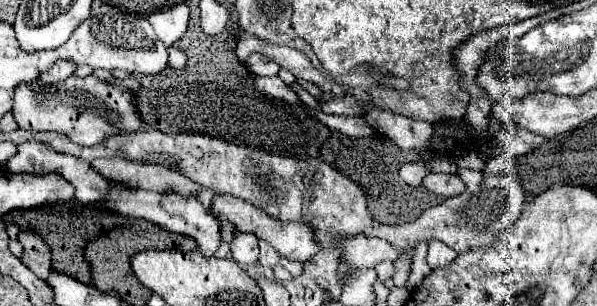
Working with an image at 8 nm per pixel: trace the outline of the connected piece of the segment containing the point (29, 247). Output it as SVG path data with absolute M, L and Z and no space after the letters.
M21 229L17 235L23 245L21 263L27 265L39 279L47 279L51 273L51 247L41 239L39 233Z

